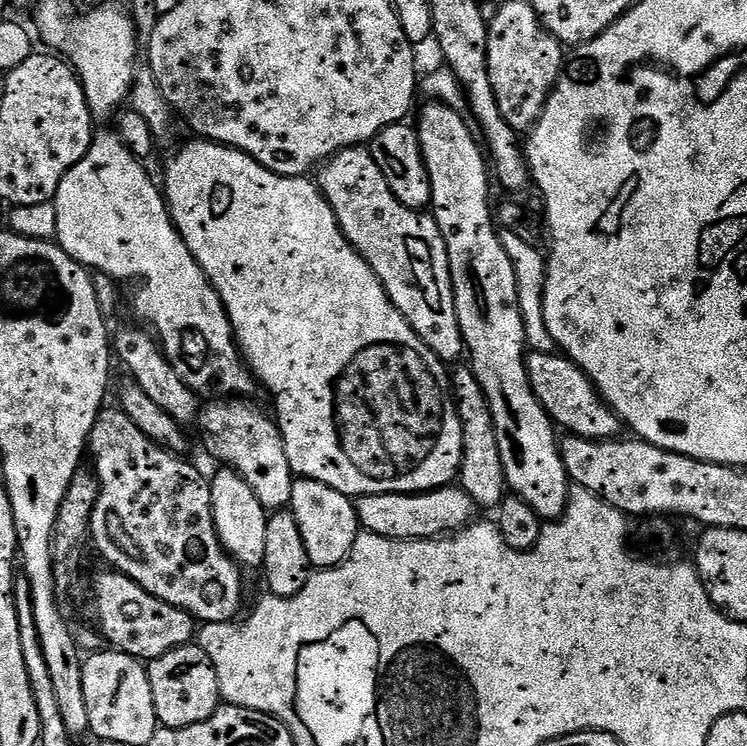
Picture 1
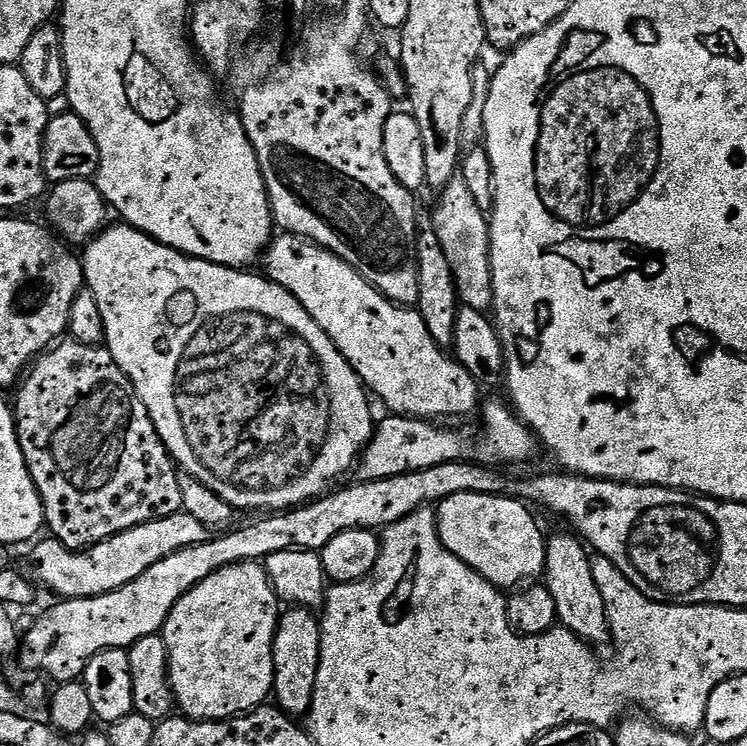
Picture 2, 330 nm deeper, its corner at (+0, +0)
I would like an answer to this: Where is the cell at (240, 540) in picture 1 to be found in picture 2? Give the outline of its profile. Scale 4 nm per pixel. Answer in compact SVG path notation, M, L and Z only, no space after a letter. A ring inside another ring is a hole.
M249 562L246 564L231 564L214 574L210 578L202 578L198 586L194 586L176 603L174 610L166 618L162 629L162 635L166 642L168 651L168 677L172 683L172 693L176 696L176 708L189 720L231 720L234 716L243 716L246 712L252 712L255 708L261 707L264 700L273 695L272 683L274 682L274 634L276 633L276 623L280 620L282 611L282 601L277 596L270 578L266 574L263 563Z

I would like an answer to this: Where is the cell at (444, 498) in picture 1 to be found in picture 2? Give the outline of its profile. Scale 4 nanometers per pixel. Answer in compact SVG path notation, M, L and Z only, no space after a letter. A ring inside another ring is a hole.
M463 492L441 500L435 514L440 541L446 550L462 558L466 566L480 572L495 588L509 590L543 577L547 568L546 532L540 529L531 511L527 503L511 496Z

